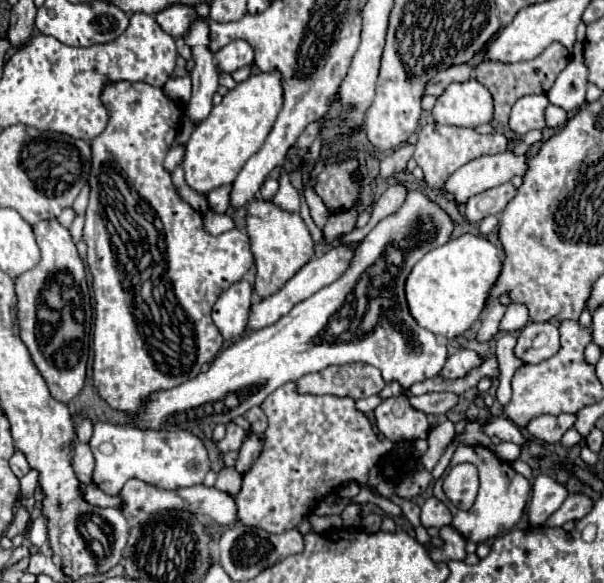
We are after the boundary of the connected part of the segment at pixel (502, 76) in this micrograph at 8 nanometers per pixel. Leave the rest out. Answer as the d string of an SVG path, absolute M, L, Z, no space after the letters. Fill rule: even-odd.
M552 43L542 55L538 55L536 59L530 61L522 61L522 63L502 63L502 61L490 61L490 59L482 59L476 67L474 67L474 77L488 87L488 91L494 97L494 121L506 125L508 117L510 117L510 109L512 105L524 97L524 95L536 95L536 93L546 93L556 77L560 75L560 71L568 65L570 61L570 51L560 45L560 43Z

